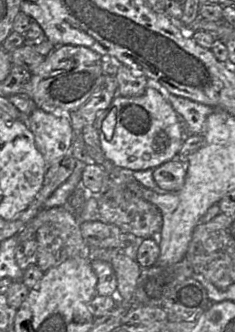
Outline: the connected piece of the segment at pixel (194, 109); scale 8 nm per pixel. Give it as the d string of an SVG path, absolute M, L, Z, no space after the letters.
M175 95L165 100L169 101L179 121L184 124L185 136L203 135L207 117L214 111L213 107Z

